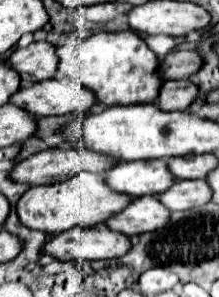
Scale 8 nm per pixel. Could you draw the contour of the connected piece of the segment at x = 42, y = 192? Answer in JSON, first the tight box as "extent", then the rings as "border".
{"extent":[17,171,131,235],"border":[[[81,171],[81,173],[77,173],[75,177],[71,177],[71,179],[63,181],[63,183],[29,187],[21,195],[21,199],[17,201],[17,215],[19,215],[19,219],[21,219],[21,223],[25,227],[39,229],[39,231],[45,231],[47,235],[53,235],[53,233],[69,231],[73,227],[99,225],[105,219],[119,213],[121,207],[125,207],[129,201],[131,199],[127,195],[111,191],[105,185],[103,175]]]}

